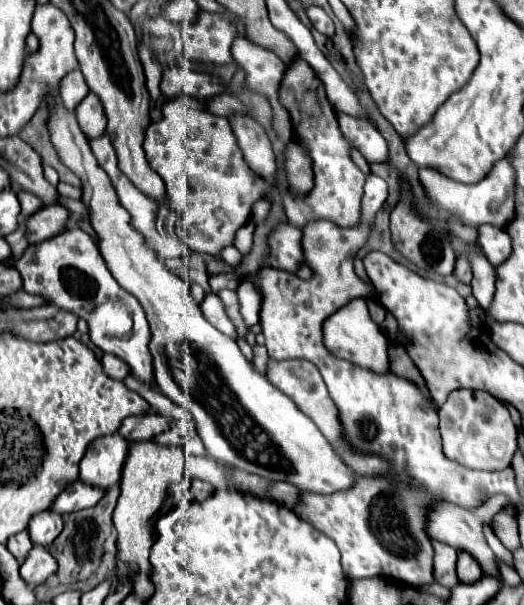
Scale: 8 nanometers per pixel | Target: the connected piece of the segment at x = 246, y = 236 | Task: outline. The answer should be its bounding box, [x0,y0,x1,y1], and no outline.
[234,220,256,254]

